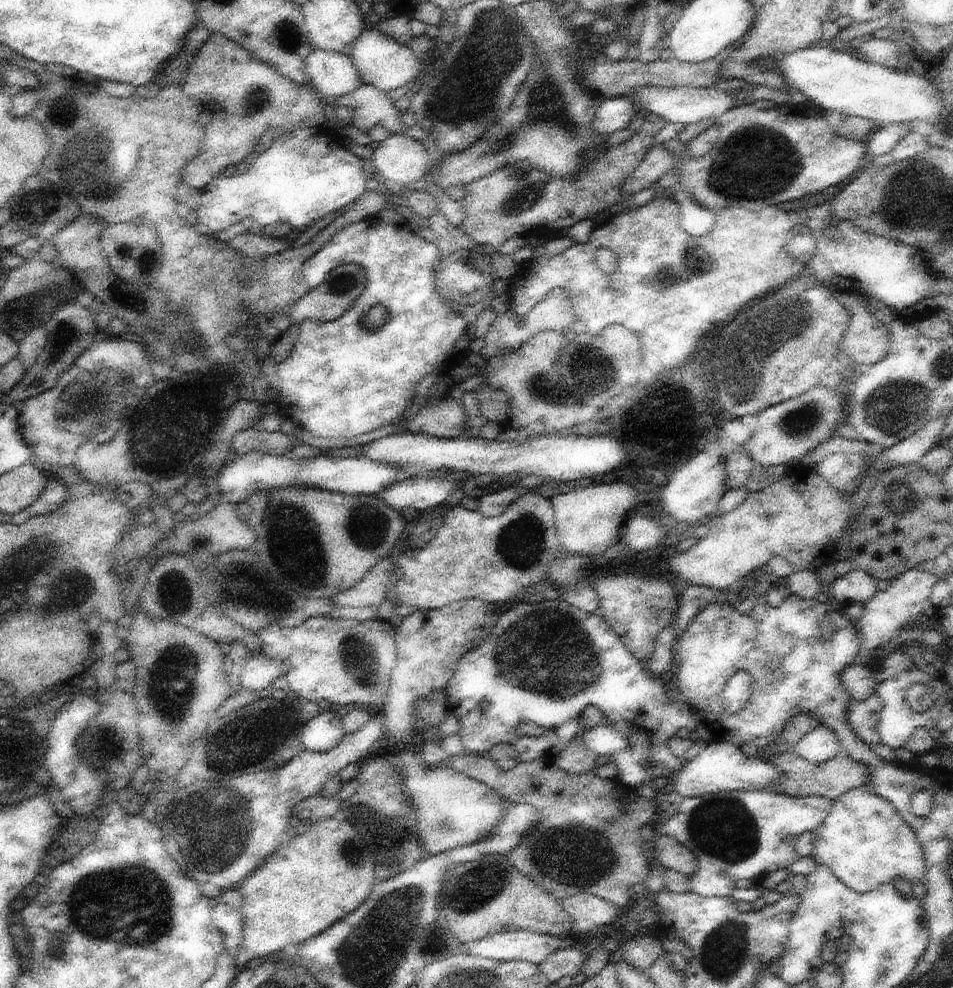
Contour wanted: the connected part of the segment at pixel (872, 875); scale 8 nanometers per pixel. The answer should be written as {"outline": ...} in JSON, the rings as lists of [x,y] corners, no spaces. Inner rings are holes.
{"outline":[[[858,787],[848,792],[845,792],[840,798],[832,801],[833,807],[829,812],[829,815],[825,818],[825,821],[820,825],[820,828],[814,833],[816,840],[814,840],[814,848],[811,857],[817,862],[817,864],[823,864],[827,866],[832,872],[846,885],[849,889],[856,891],[857,893],[864,894],[868,891],[874,890],[882,885],[887,885],[888,883],[894,884],[899,879],[904,879],[914,886],[916,883],[925,884],[927,879],[927,870],[925,866],[925,852],[920,844],[920,841],[917,840],[915,832],[912,830],[912,827],[901,817],[898,809],[884,797],[874,794],[868,791],[865,787]]]}

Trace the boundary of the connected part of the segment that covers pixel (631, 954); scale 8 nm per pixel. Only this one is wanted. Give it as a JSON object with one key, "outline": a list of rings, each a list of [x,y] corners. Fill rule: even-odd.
{"outline":[[[649,935],[634,936],[624,946],[623,958],[645,972],[662,956],[662,942]]]}

